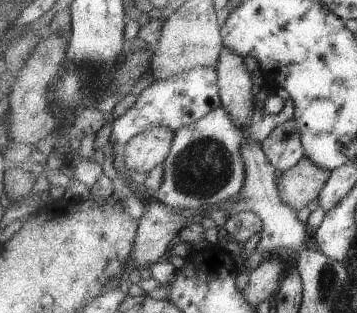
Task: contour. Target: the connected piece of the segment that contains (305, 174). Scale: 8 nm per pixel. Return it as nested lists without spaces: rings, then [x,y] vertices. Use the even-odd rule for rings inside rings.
[[[304,157],[298,165],[294,165],[278,178],[279,195],[285,203],[298,211],[308,208],[314,199],[319,199],[330,175],[332,172],[328,169],[323,169],[312,159]]]

